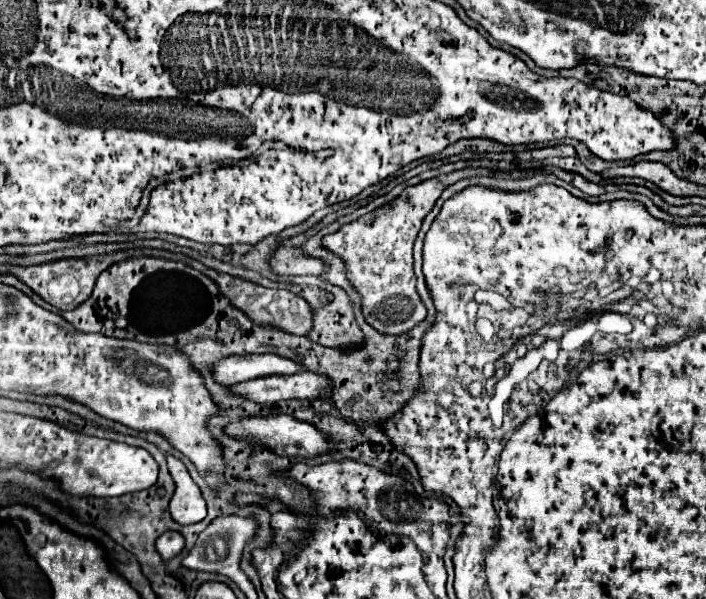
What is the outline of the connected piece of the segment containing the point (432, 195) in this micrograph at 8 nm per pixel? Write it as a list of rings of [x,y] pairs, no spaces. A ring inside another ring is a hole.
[[[457,170],[445,176],[425,180],[417,186],[409,186],[393,202],[361,216],[359,220],[345,224],[335,234],[323,238],[323,246],[339,254],[347,262],[347,278],[361,294],[361,306],[365,320],[383,334],[405,334],[427,318],[427,308],[423,306],[413,272],[413,242],[421,230],[423,218],[431,212],[441,192],[463,178],[493,174],[489,170]]]

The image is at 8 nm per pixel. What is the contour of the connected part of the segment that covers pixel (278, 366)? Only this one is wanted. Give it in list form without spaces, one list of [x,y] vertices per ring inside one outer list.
[[[279,354],[229,356],[213,366],[215,380],[225,386],[263,378],[269,374],[295,374],[295,372],[307,372],[307,366],[303,362],[295,362]]]

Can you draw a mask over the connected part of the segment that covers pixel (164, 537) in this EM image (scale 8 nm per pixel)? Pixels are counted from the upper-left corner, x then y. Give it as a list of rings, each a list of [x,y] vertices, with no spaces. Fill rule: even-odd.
[[[167,530],[165,534],[161,534],[155,542],[157,546],[157,552],[159,556],[163,558],[163,562],[175,558],[177,554],[181,554],[181,550],[185,548],[185,540],[183,540],[183,534],[177,532],[177,530]]]

